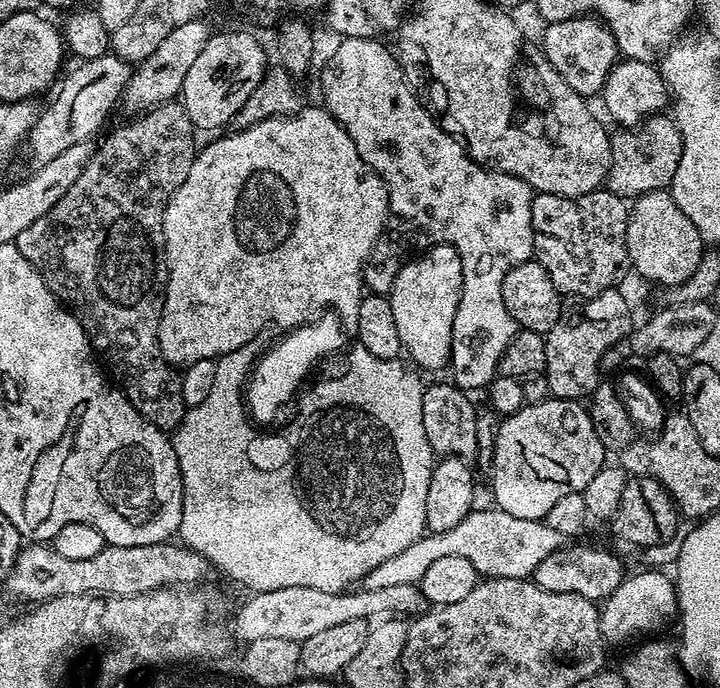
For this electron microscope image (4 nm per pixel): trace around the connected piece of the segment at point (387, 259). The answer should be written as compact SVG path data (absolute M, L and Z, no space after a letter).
M345 36L339 43L320 76L320 88L324 91L322 104L348 131L354 146L358 146L358 154L362 154L362 162L370 165L384 179L388 191L388 223L382 235L376 239L368 263L364 265L364 287L372 294L386 294L394 286L394 278L400 267L408 263L417 250L433 244L454 246L462 258L464 285L458 310L454 314L451 379L456 387L465 390L487 389L500 371L500 359L506 346L510 346L518 331L514 318L510 318L510 310L506 310L506 302L502 302L502 282L510 269L534 256L532 187L522 182L522 178L477 164L457 137L456 141L446 129L439 128L435 118L412 93L404 77L403 66L380 38Z

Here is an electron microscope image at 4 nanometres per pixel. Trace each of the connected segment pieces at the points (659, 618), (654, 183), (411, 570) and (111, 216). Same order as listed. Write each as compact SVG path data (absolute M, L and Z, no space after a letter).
M656 568L627 575L614 594L603 601L600 611L600 629L607 643L622 644L626 640L642 640L652 635L679 615L676 587L673 579Z
M653 114L635 127L625 127L611 133L612 141L612 165L608 171L606 181L607 191L615 196L635 198L647 192L659 192L667 189L672 183L674 174L678 170L678 162L682 158L684 143L680 137L680 131L676 129L676 121L668 114Z
M495 506L477 507L468 516L454 526L454 530L446 532L428 532L420 537L402 554L394 554L366 574L363 587L370 590L383 590L385 586L419 585L426 570L435 561L451 555L467 558L474 565L479 575L484 578L518 578L523 580L535 573L538 562L546 559L546 554L554 554L554 550L564 547L566 538L558 530L550 530L544 520L530 521L525 518L514 518Z
M176 98L154 106L149 112L129 120L132 120L129 124L114 129L101 144L95 145L92 157L86 162L82 174L78 174L74 186L70 186L70 190L66 190L66 194L62 194L62 198L58 198L58 202L54 202L54 206L50 206L50 210L46 210L46 214L42 214L42 218L37 218L31 226L26 226L26 230L22 230L22 234L18 234L14 243L22 254L22 258L26 258L26 262L30 262L34 266L34 270L38 270L38 274L42 274L46 286L56 295L61 304L77 313L84 312L82 323L88 340L92 343L93 352L110 373L116 387L136 407L138 414L142 414L142 418L146 418L154 426L165 430L174 430L184 420L186 405L182 398L181 373L173 365L167 364L162 358L158 346L158 326L164 305L164 284L168 280L168 267L164 261L164 211L170 198L178 190L178 186L182 186L182 182L186 182L186 174L190 174L190 166L194 166L194 158L198 151L198 143L196 144L198 129L192 125L190 114L186 114L183 103Z

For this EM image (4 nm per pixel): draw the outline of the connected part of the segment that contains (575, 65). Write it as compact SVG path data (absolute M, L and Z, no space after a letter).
M589 14L587 16L575 16L566 22L554 22L545 27L544 40L542 39L542 47L544 56L554 66L554 70L558 70L558 74L562 74L562 78L568 85L574 89L579 96L592 98L592 95L603 93L604 83L607 76L618 61L618 49L614 34L608 28L603 20Z

